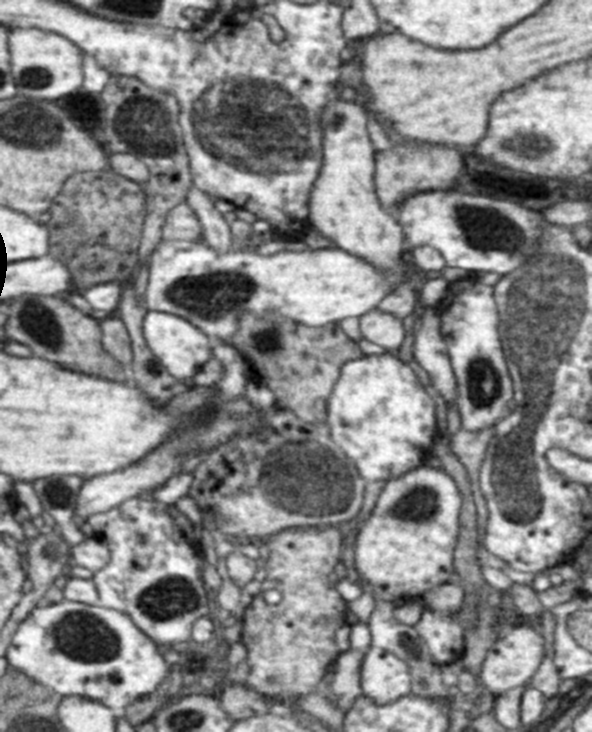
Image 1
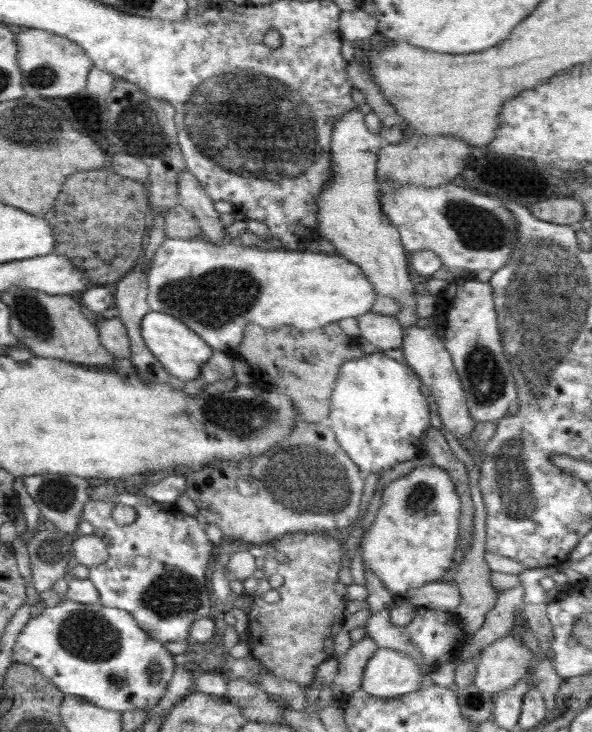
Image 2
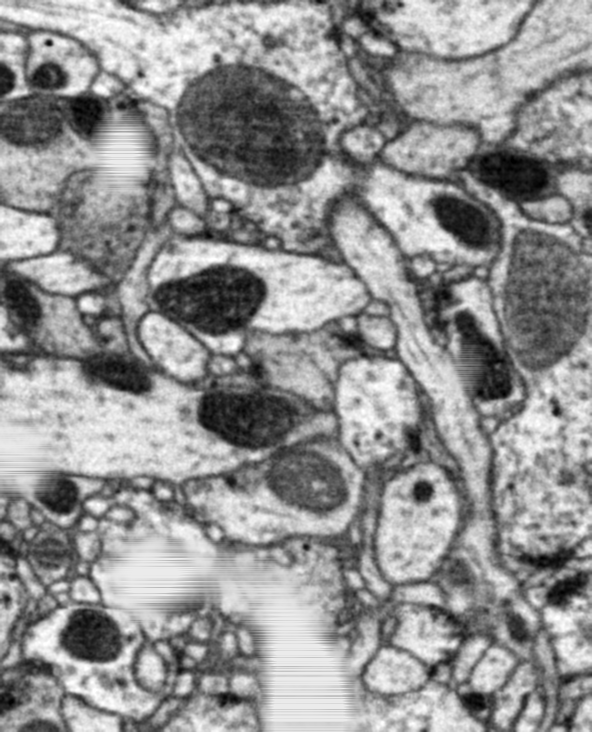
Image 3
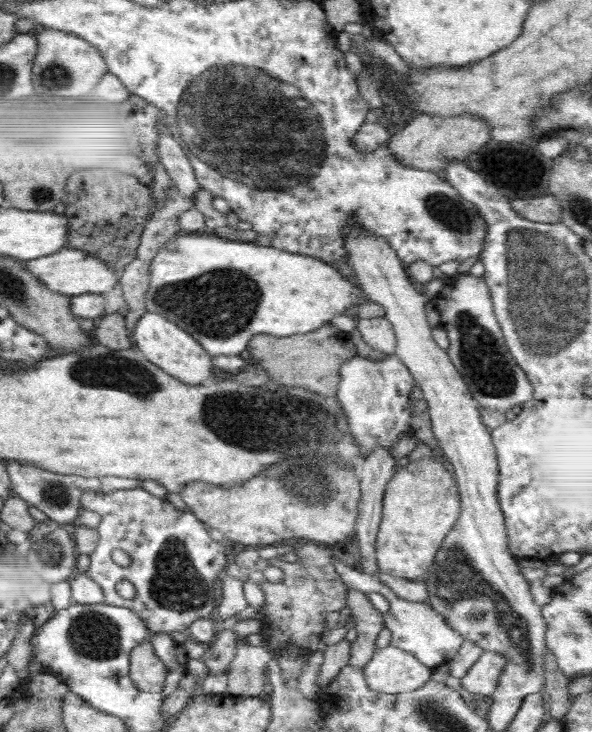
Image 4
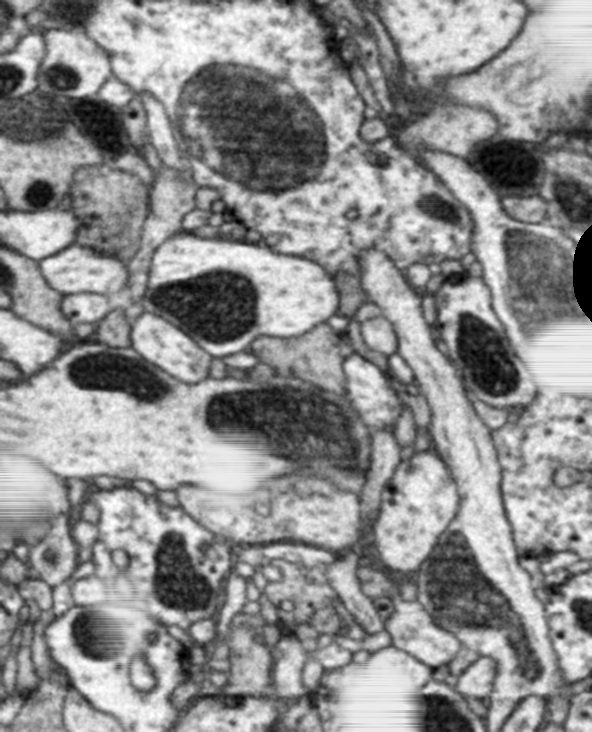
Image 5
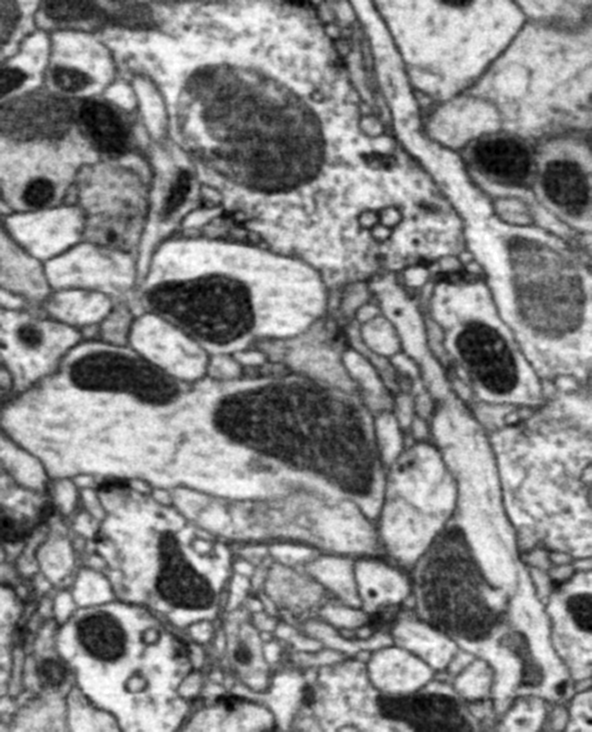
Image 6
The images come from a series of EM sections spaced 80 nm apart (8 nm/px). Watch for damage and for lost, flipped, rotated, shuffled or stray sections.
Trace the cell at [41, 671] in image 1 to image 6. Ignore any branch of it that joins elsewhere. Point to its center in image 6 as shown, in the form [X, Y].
[104, 645]

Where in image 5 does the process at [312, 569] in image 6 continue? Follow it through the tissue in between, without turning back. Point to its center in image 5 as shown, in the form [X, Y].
[343, 576]

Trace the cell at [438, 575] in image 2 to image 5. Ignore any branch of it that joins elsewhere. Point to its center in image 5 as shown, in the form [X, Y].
[419, 502]

